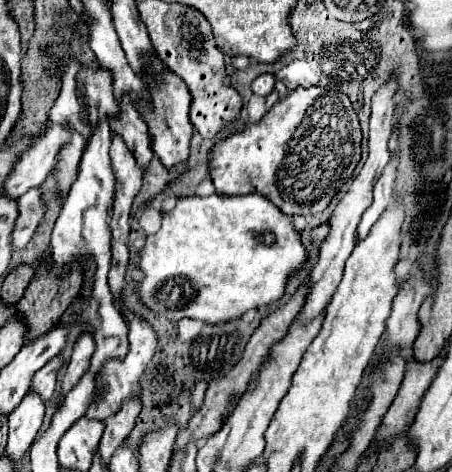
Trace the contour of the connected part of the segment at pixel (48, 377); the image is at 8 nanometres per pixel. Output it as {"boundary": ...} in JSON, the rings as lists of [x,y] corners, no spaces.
{"boundary":[[[54,356],[50,362],[46,362],[32,378],[32,390],[36,390],[42,400],[50,400],[54,390],[56,390],[56,376],[58,370],[64,366],[64,358],[62,356]]]}

